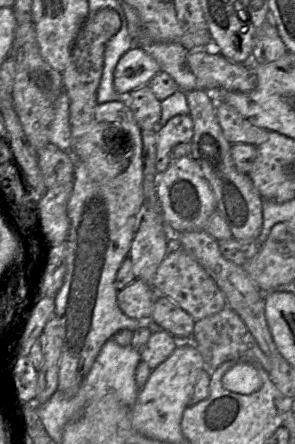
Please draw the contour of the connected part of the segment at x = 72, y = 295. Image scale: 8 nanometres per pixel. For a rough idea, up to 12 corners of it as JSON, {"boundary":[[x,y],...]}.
{"boundary":[[122,101],[95,120],[127,132],[121,174],[74,157],[58,389],[76,392],[121,329],[117,272],[145,203],[141,129]]}

